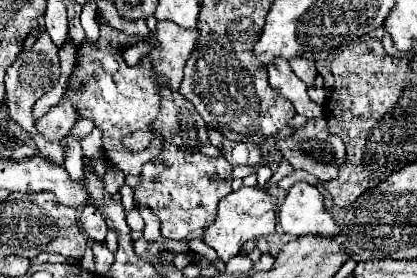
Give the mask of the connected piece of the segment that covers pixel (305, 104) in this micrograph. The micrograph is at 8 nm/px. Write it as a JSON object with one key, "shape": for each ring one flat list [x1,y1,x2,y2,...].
{"shape":[[277,58,267,66,268,82,272,88,280,90,296,108,298,114,306,118,324,116,324,106,310,100,306,84,296,78,286,59]]}

